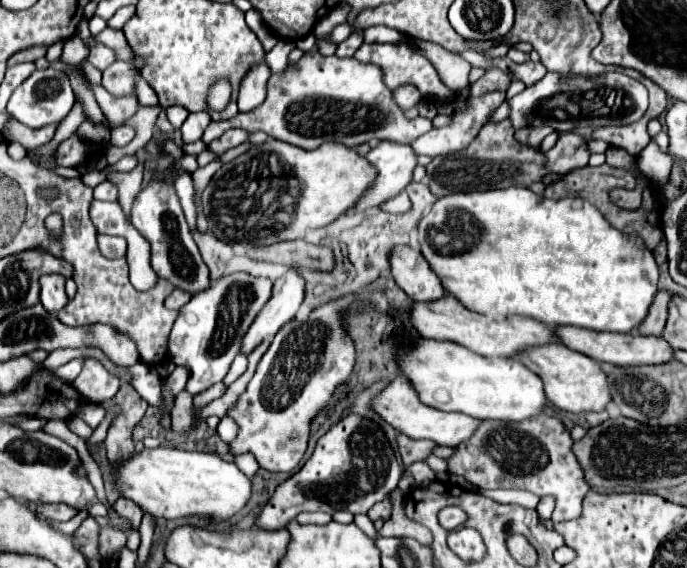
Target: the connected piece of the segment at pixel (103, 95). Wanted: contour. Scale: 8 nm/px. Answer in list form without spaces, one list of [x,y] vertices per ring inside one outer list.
[[[92,86],[94,96],[102,108],[102,112],[106,114],[106,118],[112,122],[112,126],[124,126],[126,120],[130,120],[136,110],[140,108],[140,102],[136,98],[116,98],[112,94],[108,94],[104,90],[104,86]]]

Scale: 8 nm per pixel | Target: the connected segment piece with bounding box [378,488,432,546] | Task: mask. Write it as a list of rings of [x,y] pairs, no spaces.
[[[394,490],[390,494],[392,498],[392,516],[388,522],[384,522],[384,526],[378,530],[378,536],[396,536],[396,538],[402,538],[402,536],[408,536],[408,538],[414,538],[426,546],[432,544],[432,534],[428,528],[420,526],[418,522],[412,522],[410,518],[406,518],[404,514],[404,492],[402,490]]]

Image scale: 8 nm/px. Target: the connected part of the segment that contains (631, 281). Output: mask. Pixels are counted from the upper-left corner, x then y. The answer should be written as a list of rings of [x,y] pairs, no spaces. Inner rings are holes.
[[[506,188],[506,190],[486,190],[486,192],[464,192],[464,194],[450,194],[440,198],[428,214],[422,216],[418,222],[418,242],[420,242],[420,252],[434,270],[434,274],[440,278],[444,290],[452,296],[456,296],[466,308],[482,314],[494,314],[494,316],[528,316],[538,322],[546,322],[550,326],[580,326],[588,330],[606,330],[606,332],[632,332],[638,328],[638,322],[646,318],[648,308],[652,304],[652,298],[656,294],[658,286],[658,266],[654,262],[654,256],[646,246],[640,246],[638,238],[634,236],[624,236],[616,228],[608,224],[608,220],[594,208],[590,202],[582,198],[564,198],[564,200],[548,200],[540,198],[528,188]]]

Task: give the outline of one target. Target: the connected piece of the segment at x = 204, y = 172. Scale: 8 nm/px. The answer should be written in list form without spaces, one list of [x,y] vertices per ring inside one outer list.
[[[210,162],[208,166],[198,168],[198,170],[192,174],[192,180],[194,180],[194,190],[202,192],[218,168],[220,168],[220,162]]]

